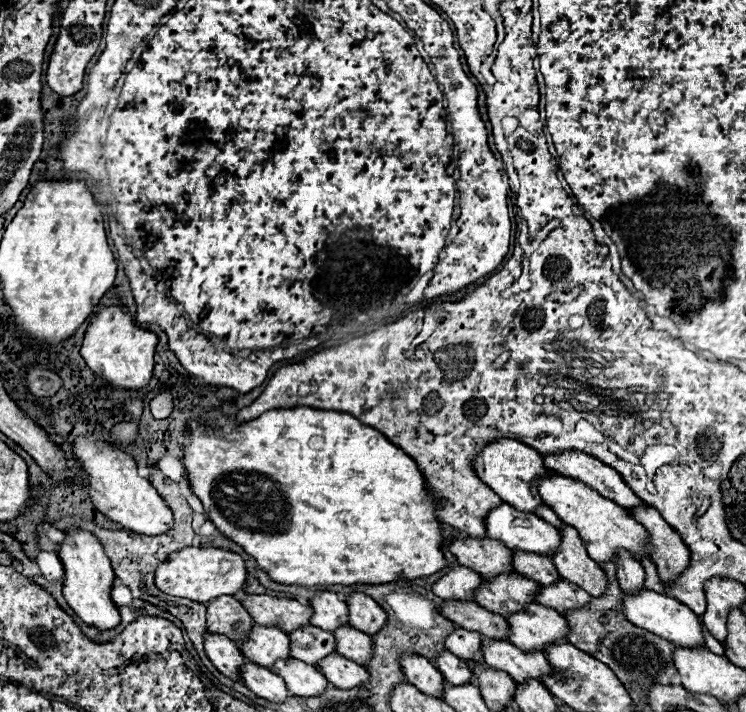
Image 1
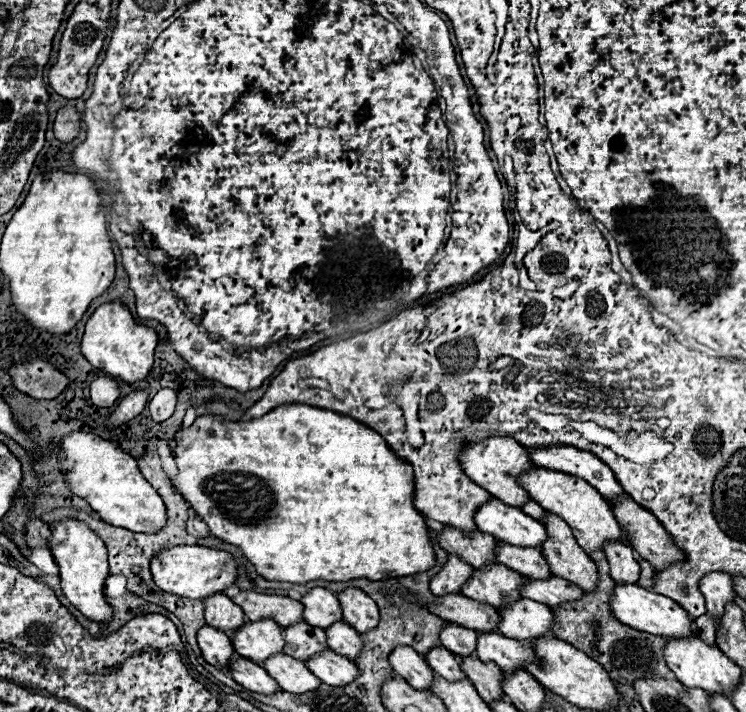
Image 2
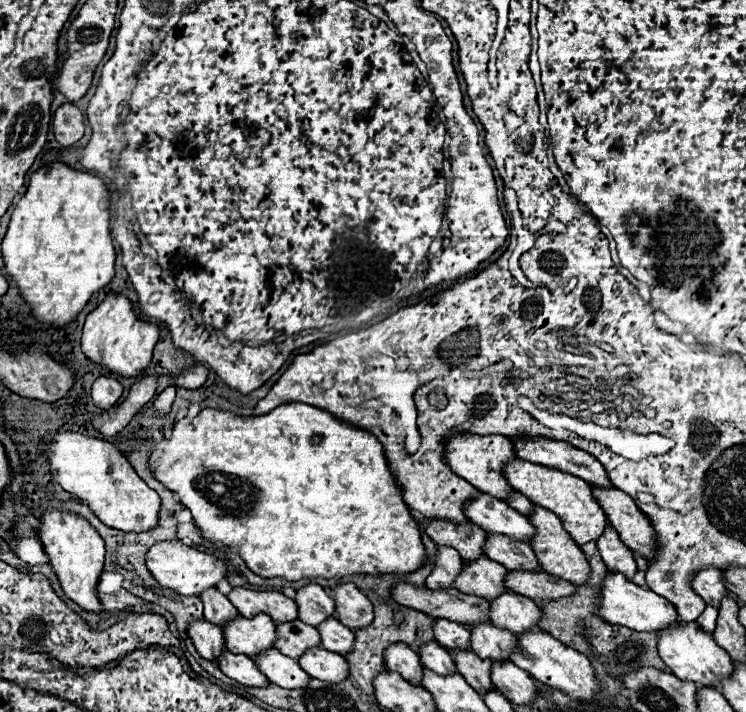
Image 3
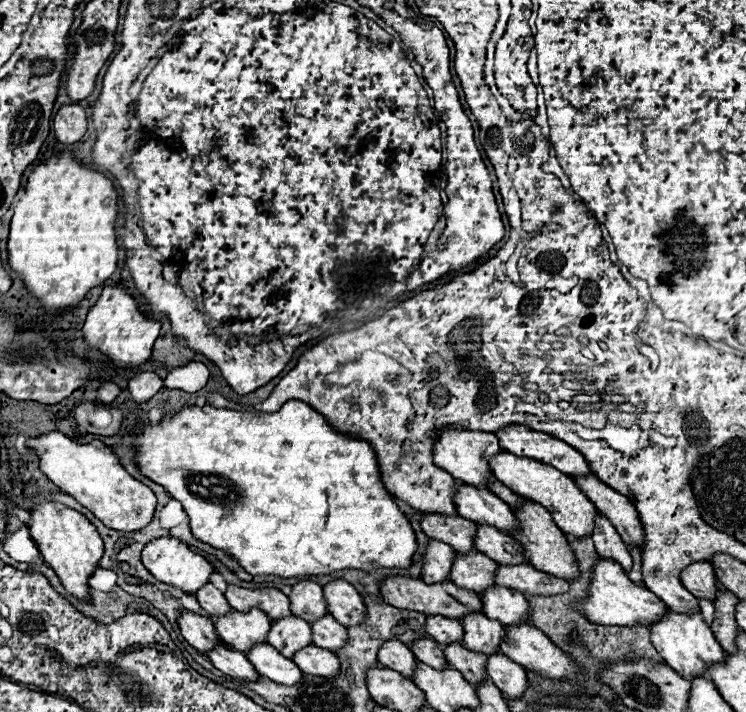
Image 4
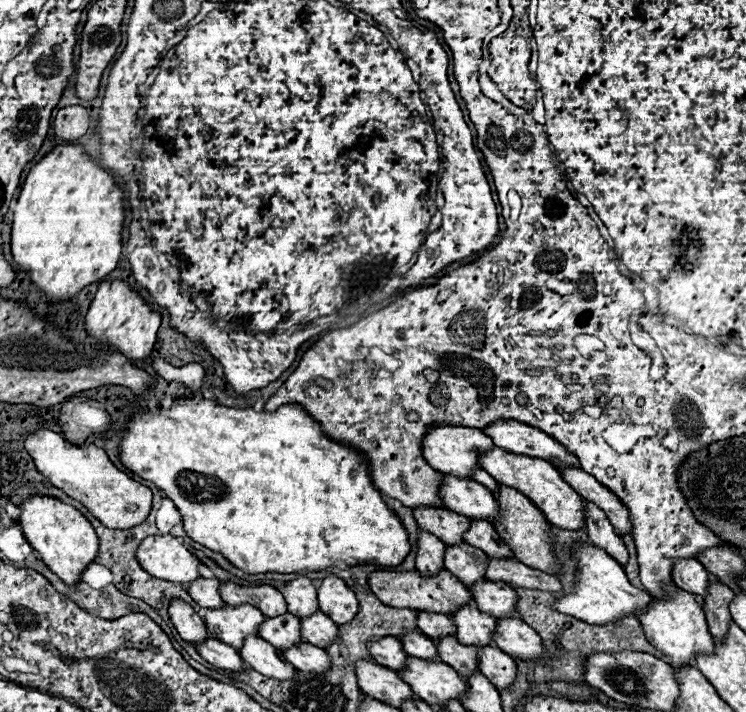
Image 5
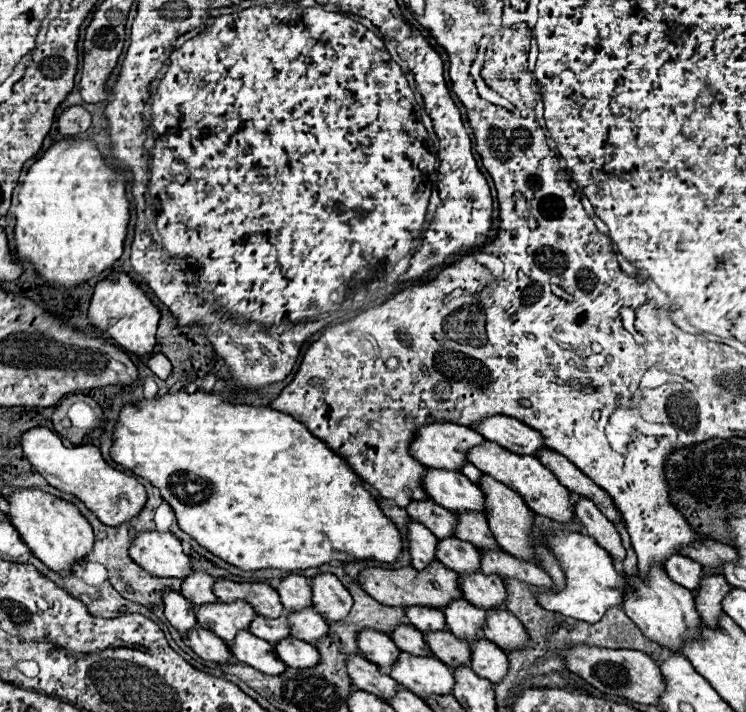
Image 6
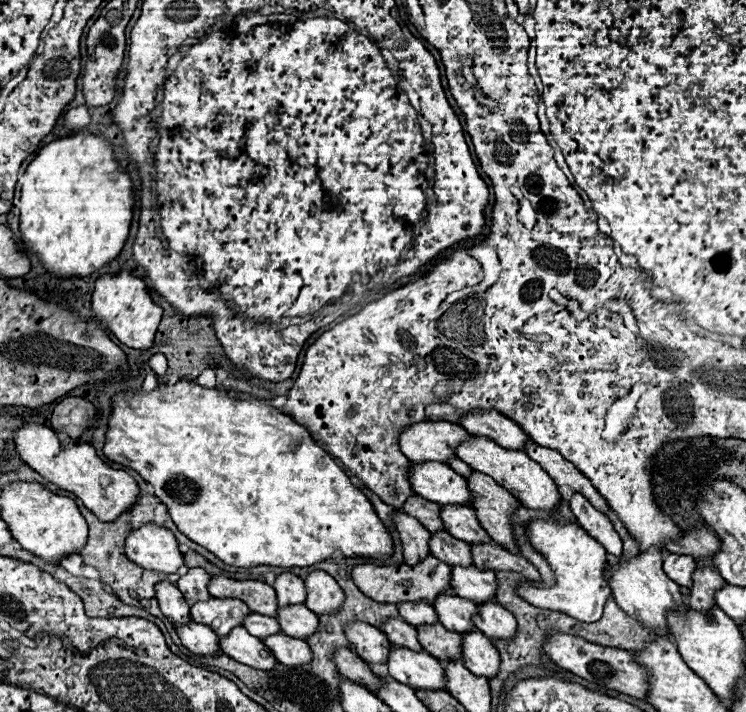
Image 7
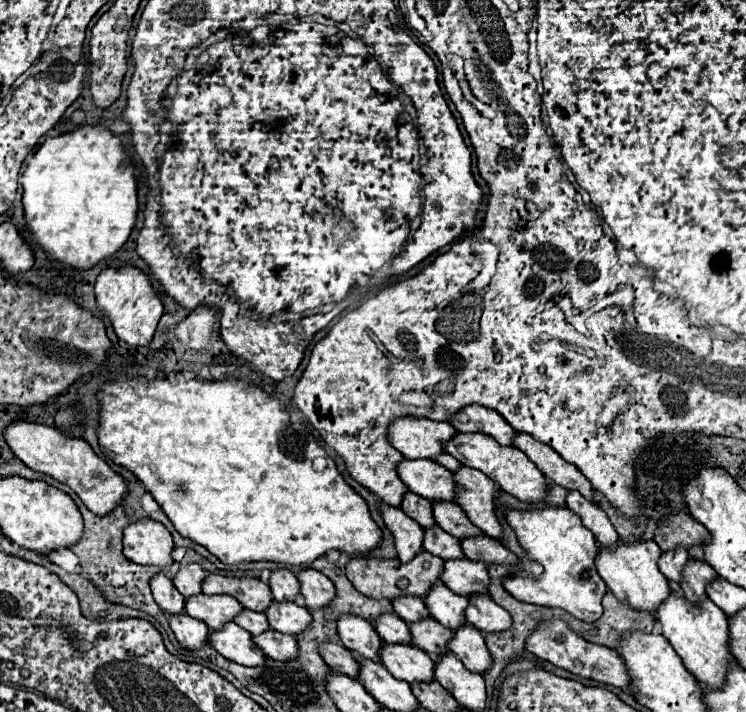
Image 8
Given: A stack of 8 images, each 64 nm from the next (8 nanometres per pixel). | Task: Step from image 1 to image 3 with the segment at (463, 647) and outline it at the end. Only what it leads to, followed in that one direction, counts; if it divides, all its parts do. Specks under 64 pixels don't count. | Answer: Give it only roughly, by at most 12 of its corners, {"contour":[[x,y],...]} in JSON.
{"contour":[[434,622],[434,638],[444,648],[470,648],[464,624]]}

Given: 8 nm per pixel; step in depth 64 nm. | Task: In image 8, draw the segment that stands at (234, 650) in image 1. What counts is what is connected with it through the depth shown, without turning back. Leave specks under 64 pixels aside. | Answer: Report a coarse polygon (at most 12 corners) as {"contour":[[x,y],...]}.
{"contour":[[162,572],[150,580],[156,604],[168,614],[184,612],[184,596]]}

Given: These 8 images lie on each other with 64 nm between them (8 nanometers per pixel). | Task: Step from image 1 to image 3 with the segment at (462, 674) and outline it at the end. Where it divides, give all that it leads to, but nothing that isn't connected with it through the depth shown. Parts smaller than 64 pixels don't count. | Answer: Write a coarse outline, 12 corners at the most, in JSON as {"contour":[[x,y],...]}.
{"contour":[[438,642],[420,646],[422,664],[436,674],[454,674],[454,662]]}

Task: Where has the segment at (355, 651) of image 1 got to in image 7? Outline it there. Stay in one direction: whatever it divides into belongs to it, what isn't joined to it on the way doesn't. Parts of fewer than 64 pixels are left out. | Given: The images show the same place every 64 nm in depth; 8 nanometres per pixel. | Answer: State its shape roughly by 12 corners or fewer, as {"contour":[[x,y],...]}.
{"contour":[[304,604],[278,606],[282,634],[306,638],[318,616]]}

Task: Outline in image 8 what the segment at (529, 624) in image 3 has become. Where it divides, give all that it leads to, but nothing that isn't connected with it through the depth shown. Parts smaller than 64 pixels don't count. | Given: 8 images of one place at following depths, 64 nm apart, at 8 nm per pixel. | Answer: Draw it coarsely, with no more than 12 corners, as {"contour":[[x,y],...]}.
{"contour":[[444,560],[442,584],[456,594],[484,594],[484,562]]}

